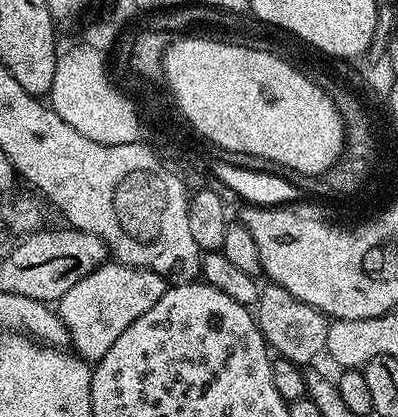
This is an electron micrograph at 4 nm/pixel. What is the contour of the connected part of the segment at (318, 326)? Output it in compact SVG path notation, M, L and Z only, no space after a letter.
M272 282L266 283L257 293L257 303L255 305L255 319L257 329L263 334L265 343L278 357L287 359L298 366L306 366L317 355L325 352L327 342L327 330L330 321L324 312L315 306L307 306L295 294L291 294L283 288L281 284Z

